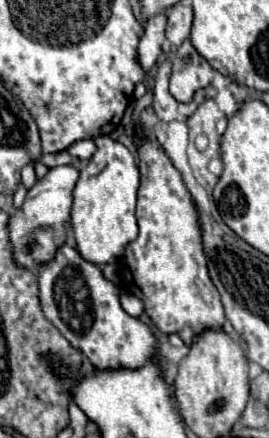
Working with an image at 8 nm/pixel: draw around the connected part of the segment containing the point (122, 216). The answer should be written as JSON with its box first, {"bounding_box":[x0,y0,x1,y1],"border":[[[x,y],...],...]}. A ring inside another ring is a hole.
{"bounding_box":[72,135,140,265],"border":[[[108,135],[94,137],[94,143],[98,151],[88,161],[88,165],[80,169],[80,179],[74,189],[72,227],[80,255],[94,265],[106,265],[116,263],[122,257],[126,245],[138,237],[134,207],[140,173],[134,165],[132,153],[122,143],[110,139]]]}

